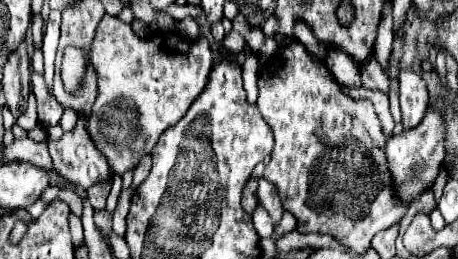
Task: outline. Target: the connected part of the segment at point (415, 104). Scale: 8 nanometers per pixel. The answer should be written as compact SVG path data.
M412 69L400 71L400 109L404 129L412 129L426 115L430 95L420 73Z

